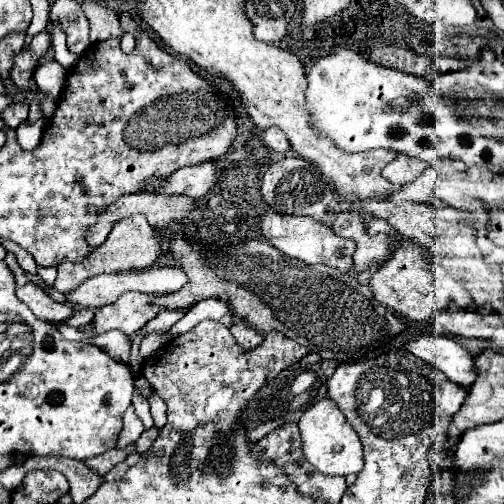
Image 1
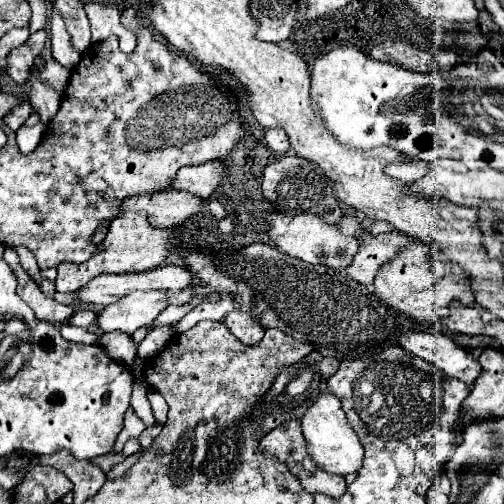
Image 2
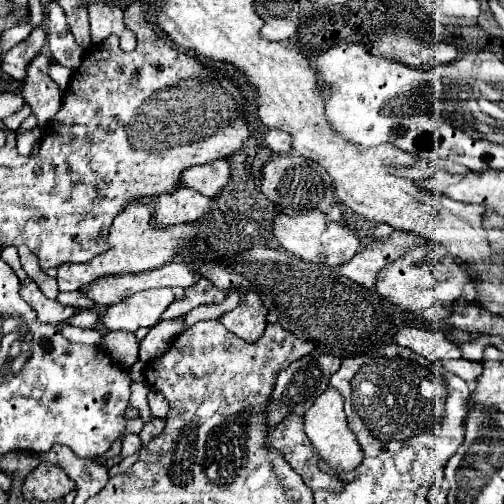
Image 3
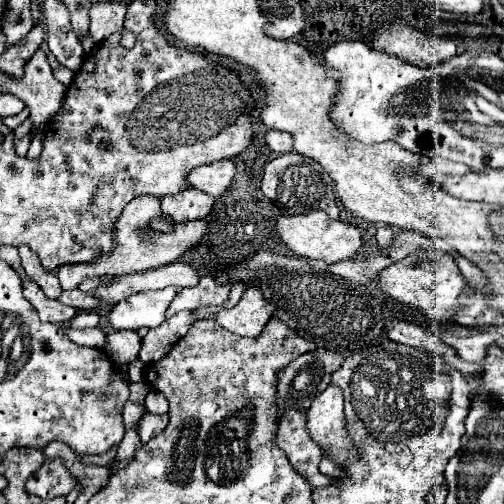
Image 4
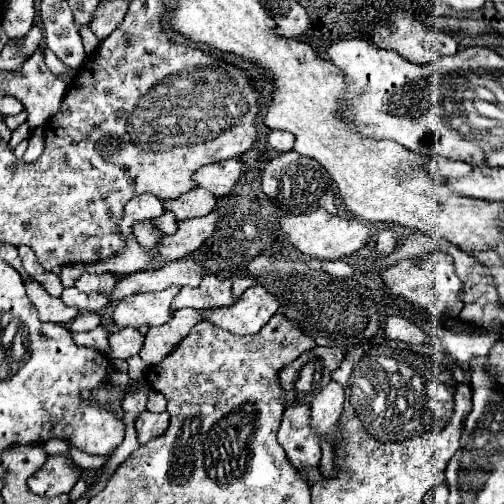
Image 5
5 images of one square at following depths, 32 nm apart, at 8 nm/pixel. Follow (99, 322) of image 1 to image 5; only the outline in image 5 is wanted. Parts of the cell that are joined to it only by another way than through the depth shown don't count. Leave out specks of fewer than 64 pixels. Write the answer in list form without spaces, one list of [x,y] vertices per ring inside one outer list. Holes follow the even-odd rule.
[[[180,286],[166,288],[162,292],[142,292],[120,300],[112,312],[112,320],[120,328],[140,328],[140,326],[160,326],[170,320],[170,304],[180,292]]]

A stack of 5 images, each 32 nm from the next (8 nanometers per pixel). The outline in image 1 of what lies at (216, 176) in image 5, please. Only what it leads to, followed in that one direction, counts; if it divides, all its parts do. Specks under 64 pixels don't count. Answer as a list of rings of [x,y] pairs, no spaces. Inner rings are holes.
[[[202,162],[194,166],[184,166],[168,178],[148,180],[142,192],[158,194],[158,196],[182,196],[184,194],[190,198],[200,198],[208,194],[214,182],[216,182],[216,164]]]

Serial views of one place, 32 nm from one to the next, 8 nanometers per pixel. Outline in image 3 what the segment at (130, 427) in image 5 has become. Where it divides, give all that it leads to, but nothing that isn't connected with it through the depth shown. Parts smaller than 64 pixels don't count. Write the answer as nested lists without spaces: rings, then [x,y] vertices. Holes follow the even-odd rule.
[[[126,436],[124,444],[122,444],[120,456],[130,456],[130,454],[138,452],[140,448],[142,448],[142,444],[140,444],[140,438],[138,438],[138,436]]]

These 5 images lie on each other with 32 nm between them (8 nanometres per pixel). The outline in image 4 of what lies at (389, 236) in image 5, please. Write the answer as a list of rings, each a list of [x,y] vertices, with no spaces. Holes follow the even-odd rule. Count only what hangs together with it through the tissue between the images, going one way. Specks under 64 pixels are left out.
[[[379,227],[376,231],[376,240],[378,243],[379,248],[384,248],[389,246],[392,243],[393,237],[394,237],[394,232],[393,230],[388,227]]]

